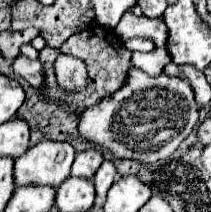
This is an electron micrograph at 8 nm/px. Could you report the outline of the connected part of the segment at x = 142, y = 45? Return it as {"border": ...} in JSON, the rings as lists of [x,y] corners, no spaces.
{"border":[[[129,39],[125,47],[129,51],[153,51],[155,43],[151,43],[151,39]]]}

